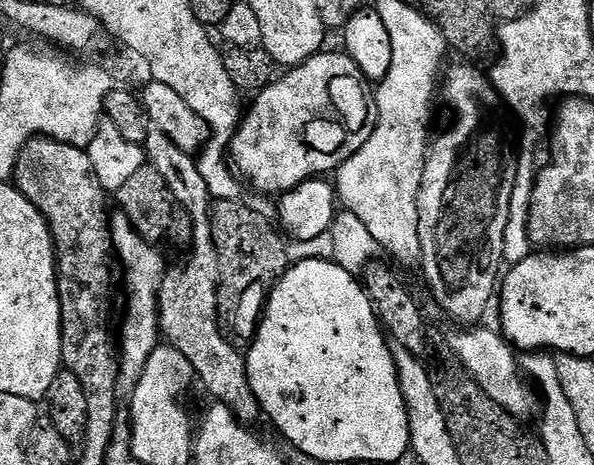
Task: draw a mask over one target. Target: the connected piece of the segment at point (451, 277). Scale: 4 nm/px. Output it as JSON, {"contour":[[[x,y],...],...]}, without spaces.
{"contour":[[[466,64],[470,66],[454,66],[445,71],[444,74],[444,98],[446,94],[446,102],[450,105],[450,110],[454,113],[454,123],[443,132],[442,135],[435,137],[430,144],[430,154],[426,158],[426,167],[424,168],[424,176],[420,184],[420,192],[418,193],[418,227],[420,228],[420,248],[422,249],[422,260],[420,270],[426,273],[426,282],[430,285],[430,290],[434,293],[436,301],[442,305],[442,310],[451,318],[452,321],[458,322],[459,327],[474,328],[479,325],[478,322],[486,314],[486,305],[490,301],[495,301],[496,287],[500,282],[500,275],[504,270],[502,261],[502,253],[504,252],[504,228],[508,228],[508,216],[510,215],[510,201],[512,200],[512,188],[514,181],[518,178],[518,160],[516,150],[506,143],[506,122],[502,119],[502,110],[504,114],[504,103],[498,97],[498,91],[494,89],[494,83],[490,81],[485,73],[482,74],[477,65]]]}

